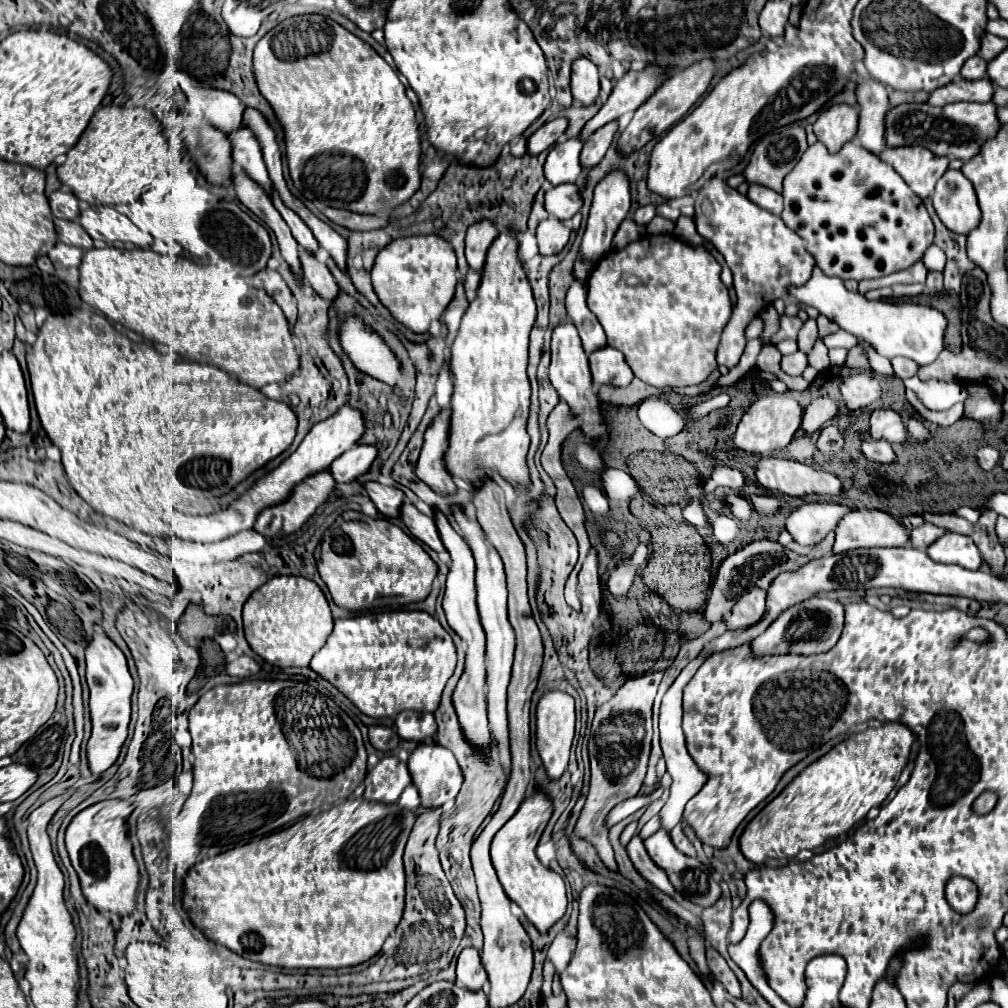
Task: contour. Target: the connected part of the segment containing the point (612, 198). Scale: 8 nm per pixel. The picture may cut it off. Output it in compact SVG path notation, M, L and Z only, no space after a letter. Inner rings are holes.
M612 169L594 187L594 201L592 201L588 225L586 225L586 231L584 231L584 239L582 239L582 245L580 245L580 255L584 259L590 259L592 263L598 263L600 257L604 257L604 253L610 251L612 237L614 237L618 225L628 217L628 209L630 209L630 183L628 183L628 175L624 171Z

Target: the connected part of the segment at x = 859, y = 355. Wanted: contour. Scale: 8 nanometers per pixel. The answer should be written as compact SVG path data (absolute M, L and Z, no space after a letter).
M852 347L852 349L848 351L848 357L846 357L844 365L846 365L846 367L854 367L854 369L872 369L870 363L868 363L868 359L866 359L866 355L862 353L860 347Z

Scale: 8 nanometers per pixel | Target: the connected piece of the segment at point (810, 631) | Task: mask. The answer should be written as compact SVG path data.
M812 597L792 609L786 609L762 635L758 635L750 647L758 657L766 655L782 655L782 653L796 653L796 655L816 655L832 649L840 639L844 627L844 605L832 599Z

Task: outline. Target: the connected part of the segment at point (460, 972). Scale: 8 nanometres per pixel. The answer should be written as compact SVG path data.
M468 947L460 953L458 957L458 969L456 969L458 981L466 987L466 989L482 989L486 977L486 969L482 965L480 959L480 951L474 947Z

